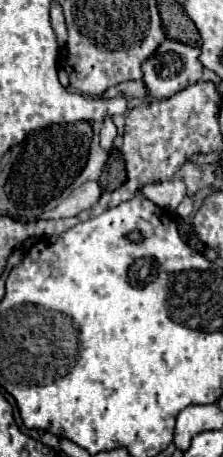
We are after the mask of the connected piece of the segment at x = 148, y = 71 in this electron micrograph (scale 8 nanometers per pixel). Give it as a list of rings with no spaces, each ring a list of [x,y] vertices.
[[[164,40],[142,64],[142,80],[150,98],[162,100],[200,82],[200,50],[176,40]]]

